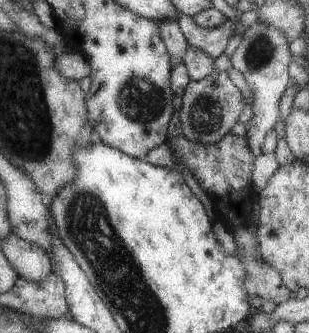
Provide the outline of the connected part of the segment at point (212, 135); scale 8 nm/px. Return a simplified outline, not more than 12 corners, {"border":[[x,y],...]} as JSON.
{"border":[[224,71],[190,80],[179,125],[188,141],[230,132],[242,95]]}

